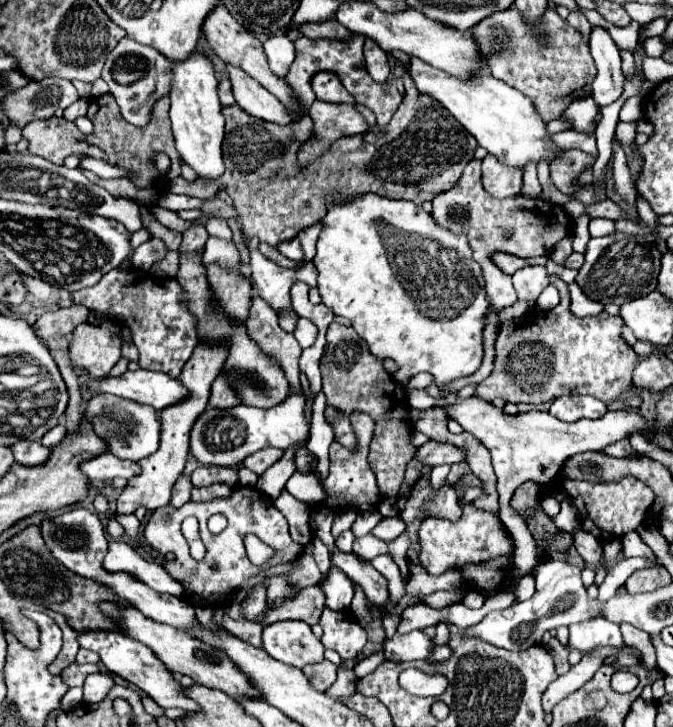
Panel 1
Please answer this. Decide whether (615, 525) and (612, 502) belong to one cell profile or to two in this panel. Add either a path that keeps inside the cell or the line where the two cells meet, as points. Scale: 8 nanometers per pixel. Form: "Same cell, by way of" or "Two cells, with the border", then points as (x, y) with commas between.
Same cell, by way of (618, 512)

